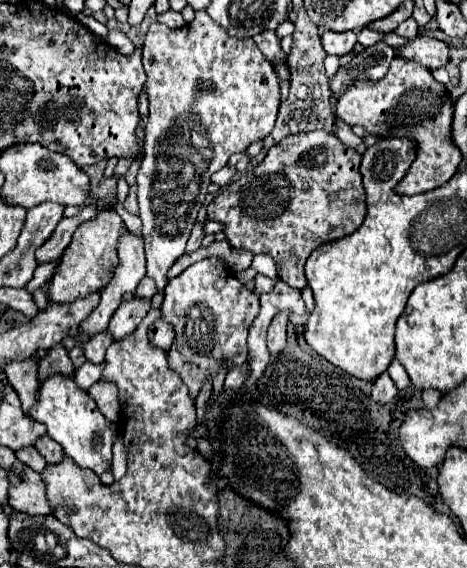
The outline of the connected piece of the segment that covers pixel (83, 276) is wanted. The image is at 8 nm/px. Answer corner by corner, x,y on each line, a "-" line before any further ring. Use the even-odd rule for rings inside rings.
102,210
98,216
86,224
80,224
80,228
74,232
70,246
62,254
62,262
56,268
52,280
46,286
48,300
54,302
74,302
82,296
88,296
90,292
100,292
110,282
110,276
114,274
114,268
118,266
116,256
116,242
126,232
126,226
122,218
114,210

